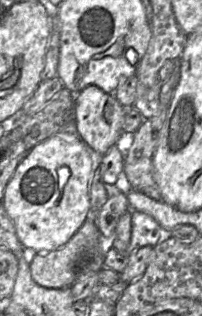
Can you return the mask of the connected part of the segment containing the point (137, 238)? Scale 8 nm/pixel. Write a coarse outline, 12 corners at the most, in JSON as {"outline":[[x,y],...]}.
{"outline":[[132,211],[126,254],[155,247],[169,234],[152,216]]}

